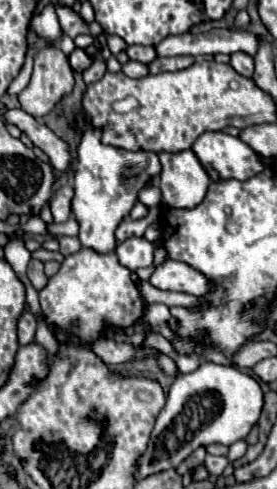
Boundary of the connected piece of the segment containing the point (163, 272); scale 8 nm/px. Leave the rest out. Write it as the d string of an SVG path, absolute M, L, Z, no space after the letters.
M165 260L161 266L157 266L157 270L149 278L149 284L159 290L173 290L195 296L205 296L205 292L213 292L213 280L201 276L201 272L177 260Z

